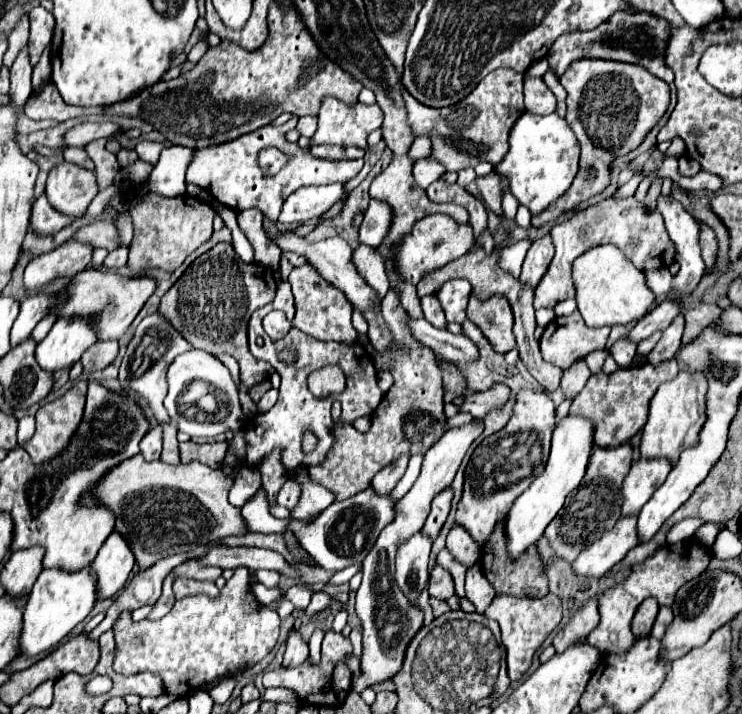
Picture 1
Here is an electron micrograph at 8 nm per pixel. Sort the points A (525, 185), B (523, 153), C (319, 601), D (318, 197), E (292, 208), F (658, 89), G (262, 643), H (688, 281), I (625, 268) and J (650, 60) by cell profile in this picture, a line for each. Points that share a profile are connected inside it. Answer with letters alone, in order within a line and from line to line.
A B
C
D E
F
G
H
I
J

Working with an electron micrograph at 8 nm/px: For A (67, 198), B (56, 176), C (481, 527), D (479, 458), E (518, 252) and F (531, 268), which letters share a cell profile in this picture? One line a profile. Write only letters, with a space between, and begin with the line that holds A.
A B
C D
E
F

